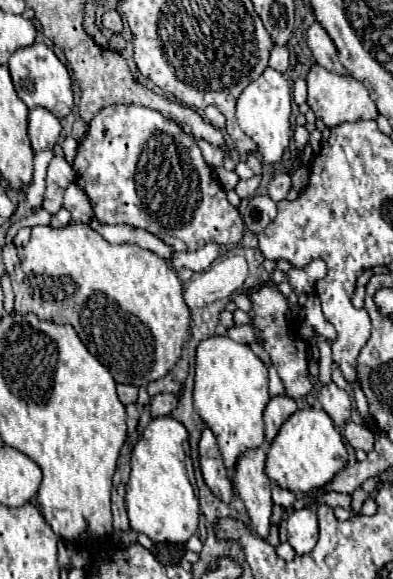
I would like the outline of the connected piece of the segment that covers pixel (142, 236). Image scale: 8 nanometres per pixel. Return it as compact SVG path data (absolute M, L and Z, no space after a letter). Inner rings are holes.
M92 219L88 225L112 245L132 243L132 245L138 245L142 249L156 253L162 259L172 257L172 247L164 245L164 241L160 241L156 235L148 233L146 229L138 229L138 227L130 227L130 225L106 225L106 223L98 223L96 219Z

